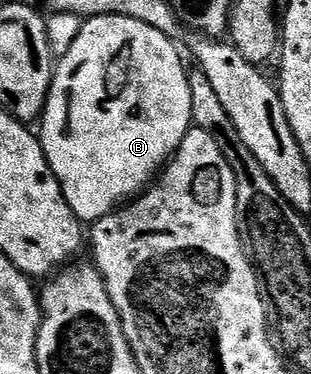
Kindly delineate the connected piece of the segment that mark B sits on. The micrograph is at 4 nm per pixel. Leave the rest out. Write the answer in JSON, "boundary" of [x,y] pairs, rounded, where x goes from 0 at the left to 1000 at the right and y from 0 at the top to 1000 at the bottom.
{"boundary":[[[296,43],[264,56],[235,123],[222,123],[222,134],[186,152],[170,182],[151,281],[141,283],[132,313],[132,334],[138,332],[132,382],[145,401],[145,422],[222,540],[228,567],[260,594],[312,591],[328,578],[344,578],[354,567],[373,564],[386,548],[418,537],[437,519],[457,516],[502,479],[514,452],[563,414],[592,358],[621,340],[614,254],[601,217],[608,193],[605,184],[588,184],[588,160],[576,152],[572,136],[579,139],[579,131],[569,126],[566,110],[550,107],[531,91],[518,91],[518,80],[492,80],[492,70],[479,70],[466,59],[441,59],[441,48]]]}

